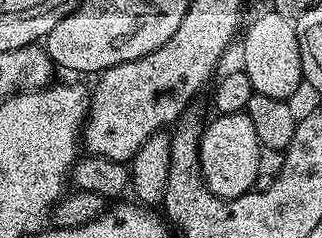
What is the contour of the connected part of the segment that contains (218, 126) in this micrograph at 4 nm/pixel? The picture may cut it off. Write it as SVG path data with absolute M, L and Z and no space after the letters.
M244 111L230 115L217 115L210 123L204 124L201 133L199 161L207 189L224 199L234 199L250 194L253 182L261 171L263 148L259 137L255 137L255 125Z

